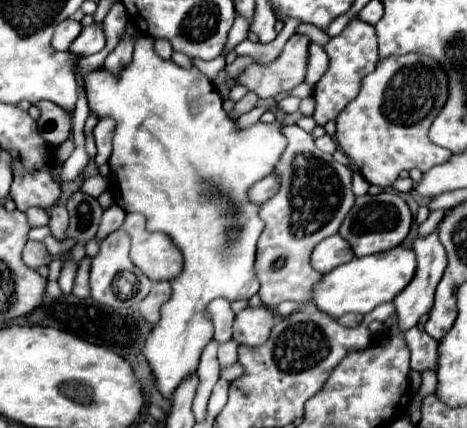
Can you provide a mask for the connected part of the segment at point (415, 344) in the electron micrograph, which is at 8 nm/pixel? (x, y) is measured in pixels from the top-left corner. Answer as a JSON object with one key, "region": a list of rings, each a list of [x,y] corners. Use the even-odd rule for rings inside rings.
{"region":[[[411,328],[405,332],[407,346],[411,350],[411,370],[437,370],[437,342],[427,334]]]}

